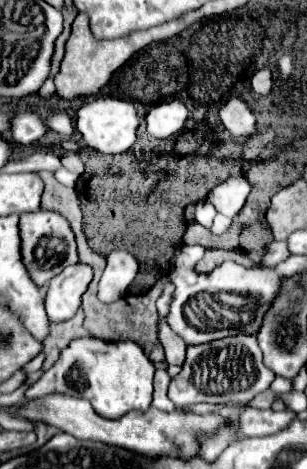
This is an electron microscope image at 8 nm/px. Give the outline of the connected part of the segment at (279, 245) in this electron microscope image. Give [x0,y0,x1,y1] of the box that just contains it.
[263,242,291,266]

